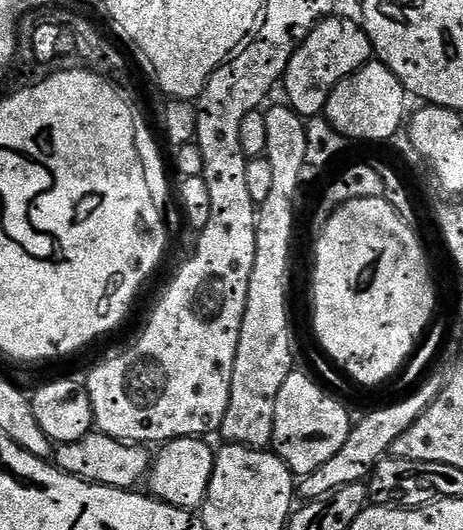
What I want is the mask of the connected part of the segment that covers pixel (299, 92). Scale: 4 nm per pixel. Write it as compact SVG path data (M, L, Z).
M338 18L320 19L310 30L306 40L298 46L292 61L288 61L284 80L285 102L303 117L323 114L332 89L336 89L340 81L356 73L365 63L371 62L374 55L374 46L370 44L370 38L361 22L354 20L353 23L350 19Z

